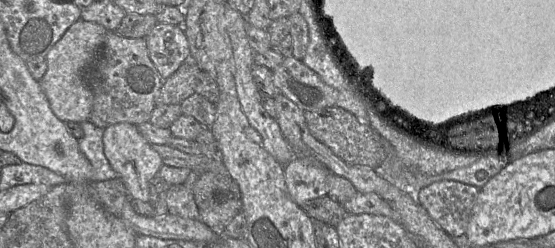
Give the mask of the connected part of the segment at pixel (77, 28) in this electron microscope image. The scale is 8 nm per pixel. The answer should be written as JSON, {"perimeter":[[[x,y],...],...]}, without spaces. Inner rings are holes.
{"perimeter":[[[82,19],[72,24],[46,55],[47,70],[39,81],[49,105],[63,122],[89,121],[93,93],[86,80],[86,70],[103,47],[108,30],[96,22]]]}

